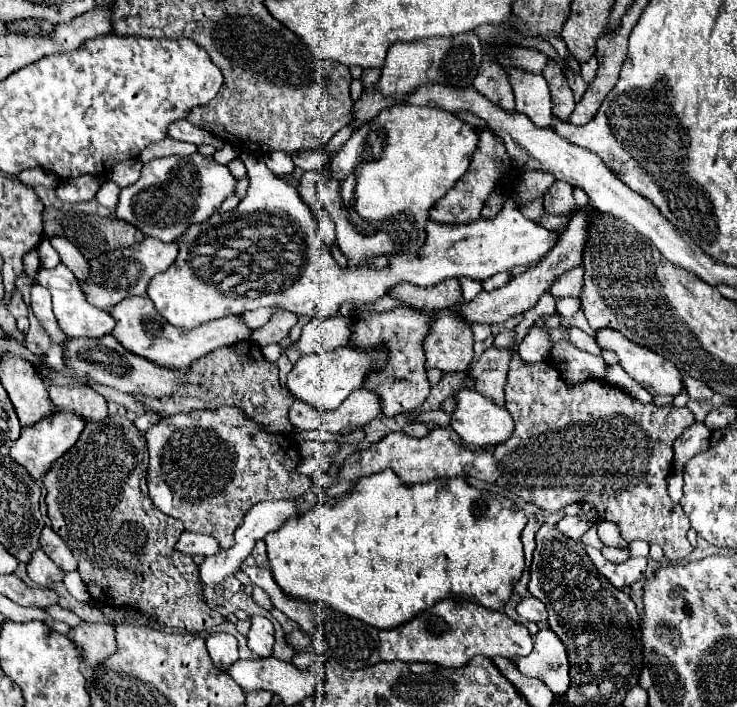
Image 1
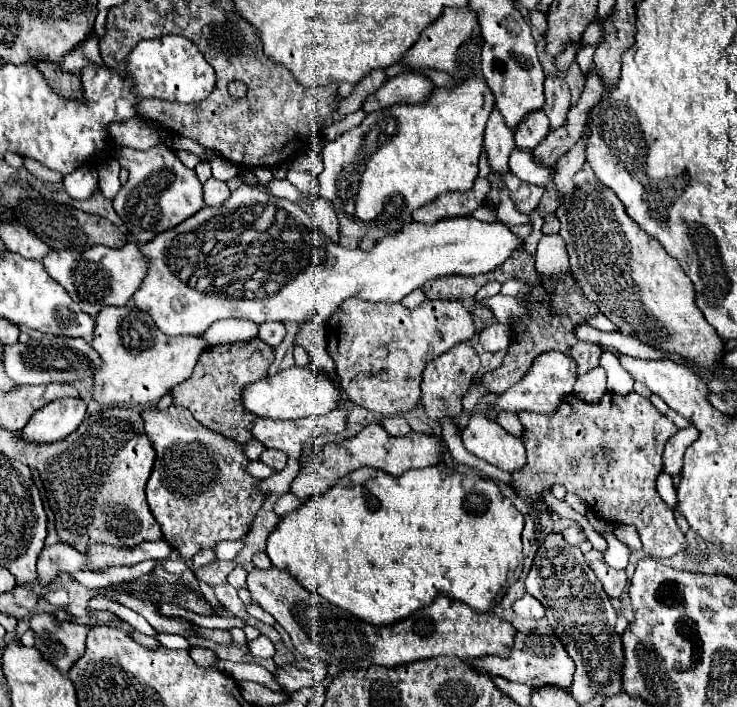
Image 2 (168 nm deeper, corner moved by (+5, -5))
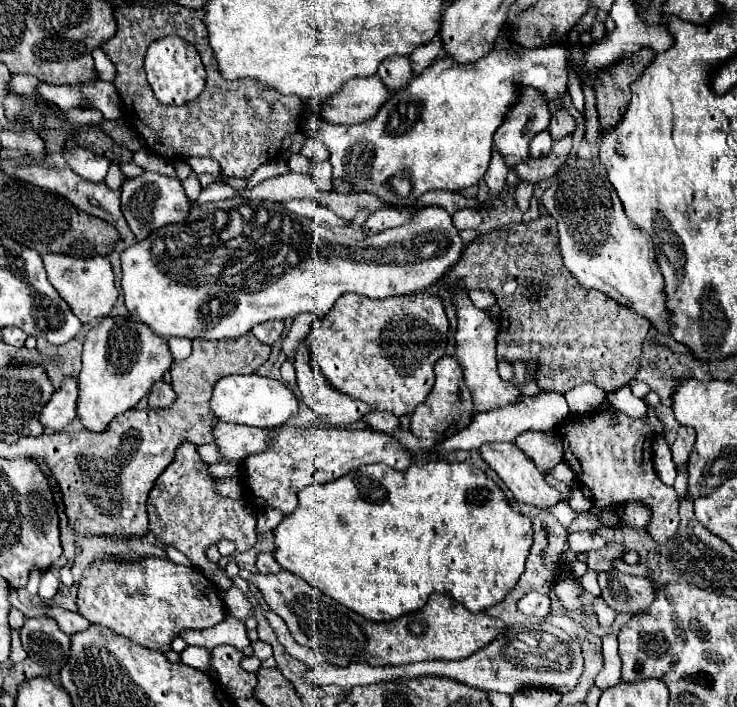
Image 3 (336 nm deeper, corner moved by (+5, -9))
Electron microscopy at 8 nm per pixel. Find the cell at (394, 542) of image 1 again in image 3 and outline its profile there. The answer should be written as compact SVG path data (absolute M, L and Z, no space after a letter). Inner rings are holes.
M435 460L435 462L427 462L423 466L413 464L405 472L397 472L393 468L387 468L385 464L369 464L369 466L357 468L355 472L349 472L347 476L341 476L325 486L307 486L305 490L301 490L297 510L293 514L287 514L283 518L283 522L275 528L275 558L283 570L289 570L291 574L305 578L313 588L317 588L319 592L325 592L329 598L337 600L339 604L345 604L345 608L365 616L371 622L387 622L387 620L401 618L407 612L415 612L415 610L423 608L431 594L445 594L445 596L461 602L471 612L483 612L483 610L491 608L493 604L501 602L515 588L519 576L523 574L523 566L525 566L531 542L533 542L531 538L533 538L531 520L527 516L515 512L509 506L503 490L491 478L487 478L485 472L473 468L465 462L451 464L445 460Z

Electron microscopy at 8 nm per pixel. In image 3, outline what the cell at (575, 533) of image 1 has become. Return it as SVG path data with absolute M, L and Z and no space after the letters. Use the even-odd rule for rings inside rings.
M575 532L567 538L567 542L573 552L589 552L605 546L605 540L595 532Z

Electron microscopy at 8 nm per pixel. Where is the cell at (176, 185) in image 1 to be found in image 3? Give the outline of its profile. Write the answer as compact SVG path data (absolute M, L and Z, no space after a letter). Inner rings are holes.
M143 172L137 178L125 180L121 186L121 212L131 228L131 232L137 236L137 240L145 240L153 232L153 228L161 228L167 224L183 222L189 214L191 200L187 198L181 180L169 178L159 172Z

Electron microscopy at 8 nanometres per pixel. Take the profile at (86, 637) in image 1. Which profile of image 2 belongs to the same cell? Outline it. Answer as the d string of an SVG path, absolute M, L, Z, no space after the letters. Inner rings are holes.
M35 614L29 624L35 634L35 648L39 654L59 668L59 672L67 674L85 652L85 636L89 628L79 622L57 624L53 614Z

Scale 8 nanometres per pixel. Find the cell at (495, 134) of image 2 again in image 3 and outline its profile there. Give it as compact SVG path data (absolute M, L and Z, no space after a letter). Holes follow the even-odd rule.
M493 152L493 160L489 162L489 170L485 174L485 182L489 186L489 194L495 196L505 188L505 178L507 178L509 168L505 168L505 162L501 160L501 156L497 156L497 152Z

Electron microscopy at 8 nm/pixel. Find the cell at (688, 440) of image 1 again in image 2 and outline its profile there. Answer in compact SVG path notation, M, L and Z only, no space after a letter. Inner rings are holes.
M687 426L683 430L677 430L677 434L673 434L665 446L663 452L663 470L669 472L671 476L683 466L683 454L689 448L689 444L693 444L693 440L697 440L699 432L695 426ZM669 468L677 468L677 470L669 470Z

